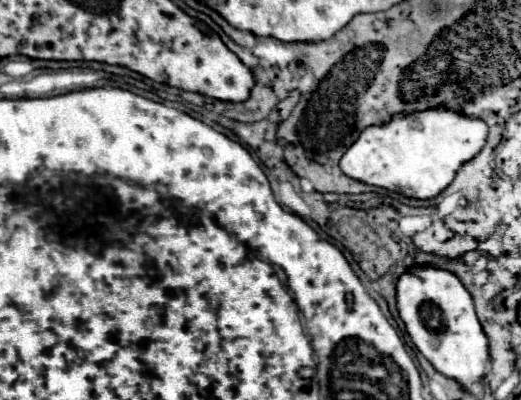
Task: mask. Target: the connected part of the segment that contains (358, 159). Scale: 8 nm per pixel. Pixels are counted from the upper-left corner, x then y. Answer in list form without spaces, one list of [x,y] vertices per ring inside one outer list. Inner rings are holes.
[[[446,107],[394,117],[386,125],[374,125],[360,133],[358,141],[344,153],[344,157],[340,161],[342,173],[348,175],[350,179],[362,181],[366,185],[382,187],[388,191],[396,191],[410,199],[432,199],[432,197],[440,195],[452,183],[452,179],[456,177],[456,171],[466,161],[470,161],[472,157],[476,157],[482,151],[482,147],[486,143],[486,135],[488,135],[488,127],[482,119],[472,119],[462,113],[450,111]]]

